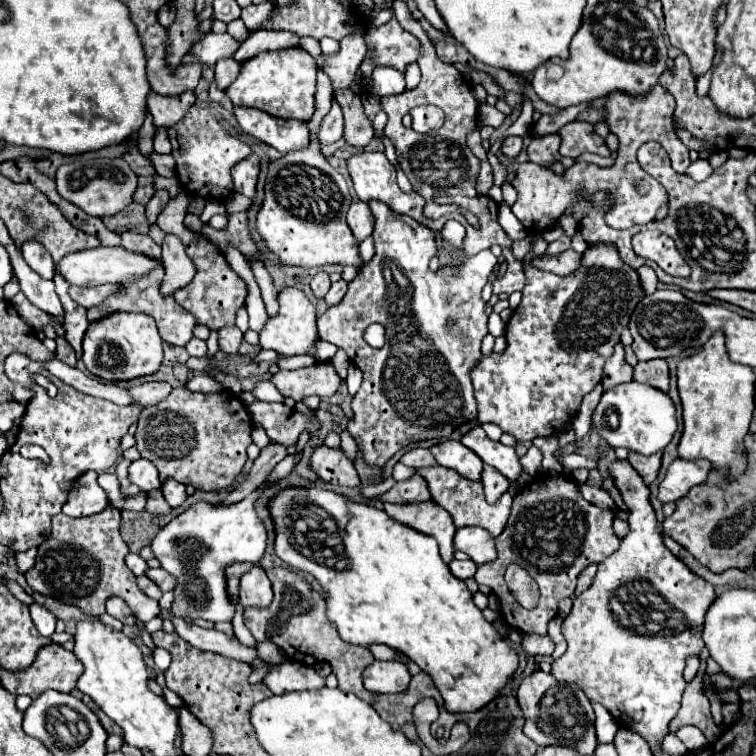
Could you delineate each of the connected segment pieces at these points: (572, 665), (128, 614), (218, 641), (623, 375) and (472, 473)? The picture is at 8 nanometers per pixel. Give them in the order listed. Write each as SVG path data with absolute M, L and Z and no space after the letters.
M615 460L615 462L611 462L611 466L609 466L609 474L611 474L611 478L613 478L613 482L615 482L615 486L617 486L617 490L621 492L623 502L627 504L627 510L629 510L629 520L627 520L627 522L629 522L629 532L627 532L625 538L621 538L621 546L617 548L617 552L613 552L613 554L611 554L609 558L605 558L603 562L599 562L599 570L597 570L597 574L595 574L595 578L593 578L593 584L591 584L581 596L577 596L577 598L573 600L573 608L571 608L569 616L563 620L563 634L565 634L565 640L569 642L569 648L567 648L567 652L565 652L561 658L557 658L557 660L553 662L553 676L555 676L559 682L571 682L571 684L581 686L581 690L587 694L587 698L589 698L591 702L603 704L619 726L627 726L627 728L635 730L639 736L643 736L643 738L649 742L651 748L653 748L653 746L657 748L659 742L661 742L661 740L667 736L667 732L669 732L669 730L667 730L669 722L675 718L677 710L681 708L681 696L683 696L683 690L685 690L685 686L687 686L687 682L683 680L685 658L691 656L691 654L699 656L699 652L701 652L701 648L703 648L703 638L701 638L701 632L703 632L703 618L705 618L705 612L709 610L709 606L711 606L713 600L715 600L715 588L713 588L709 582L705 582L703 578L695 576L679 558L675 558L675 556L665 548L665 544L663 544L663 540L661 540L661 532L659 532L659 522L657 522L657 518L655 518L655 510L653 510L653 506L651 506L651 502L649 502L649 488L647 488L647 484L641 480L641 476L633 470L633 466L631 466L627 460Z
M109 598L107 600L107 612L111 614L111 616L115 616L117 620L121 620L123 624L129 624L129 626L135 626L137 624L137 616L129 610L129 606L127 606L127 602L125 600L121 600L121 598Z
M161 610L159 616L163 620L171 620L175 626L175 632L197 648L211 650L211 652L217 652L217 654L223 654L223 656L229 656L229 658L241 660L241 662L253 662L255 658L259 658L255 648L243 646L235 636L227 636L217 630L203 630L195 624L187 624L183 618L173 618L173 614L169 614L169 610Z
M619 342L615 346L615 352L611 354L611 358L605 362L603 388L609 390L609 388L619 386L623 382L631 382L631 378L633 378L633 368L625 362L625 358L623 358L623 344Z
M445 440L443 444L437 444L431 448L437 462L445 468L451 468L459 472L467 480L481 480L483 462L473 454L467 446L463 446L459 440Z

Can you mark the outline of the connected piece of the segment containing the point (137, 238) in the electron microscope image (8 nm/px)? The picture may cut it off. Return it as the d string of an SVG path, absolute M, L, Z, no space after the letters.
M123 232L121 238L123 238L125 248L139 252L139 254L147 254L151 258L161 258L161 246L157 246L149 236L135 234L135 232Z

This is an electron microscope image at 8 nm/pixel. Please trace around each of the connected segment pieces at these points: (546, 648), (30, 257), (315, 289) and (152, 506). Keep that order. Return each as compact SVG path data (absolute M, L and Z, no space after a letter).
M527 634L523 639L523 650L531 656L551 656L555 644L548 635Z
M23 242L21 246L21 252L23 252L23 258L25 262L45 280L51 280L53 278L53 268L55 268L55 262L51 258L51 254L45 250L45 246L41 246L39 242Z
M317 272L311 280L311 292L315 294L315 298L325 298L325 294L329 292L329 274L327 272Z
M151 490L151 492L149 492L147 512L149 512L149 514L157 514L157 516L163 516L163 514L169 514L169 512L171 512L171 506L165 502L161 490Z

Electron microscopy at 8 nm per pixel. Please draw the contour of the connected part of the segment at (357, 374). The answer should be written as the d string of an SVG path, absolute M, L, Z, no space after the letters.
M353 362L350 363L348 367L348 373L347 373L347 379L346 384L348 388L349 394L354 397L357 393L359 387L361 386L363 380L363 375L361 370L353 364Z

